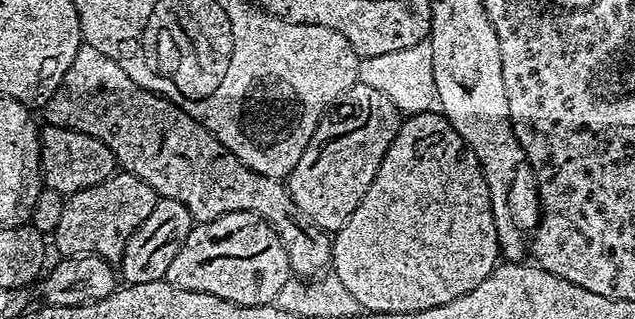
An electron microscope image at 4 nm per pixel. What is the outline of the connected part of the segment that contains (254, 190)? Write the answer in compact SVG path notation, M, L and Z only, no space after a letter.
M84 45L78 50L72 65L68 65L68 73L64 73L60 89L56 89L46 104L44 114L47 124L70 127L73 131L96 137L96 141L104 141L104 145L112 149L117 166L123 172L143 179L161 198L180 201L194 216L195 223L207 223L233 211L251 211L253 215L259 215L285 245L290 269L295 276L314 277L331 266L331 236L312 225L312 221L308 221L308 217L296 209L296 201L292 201L289 186L283 180L269 179L248 169L248 165L239 161L215 135L188 117L188 113L184 113L175 103L169 103L162 96L136 85L136 81L132 81L132 77L128 77L128 73L124 73L124 69L120 69L112 57L104 57L100 49Z

